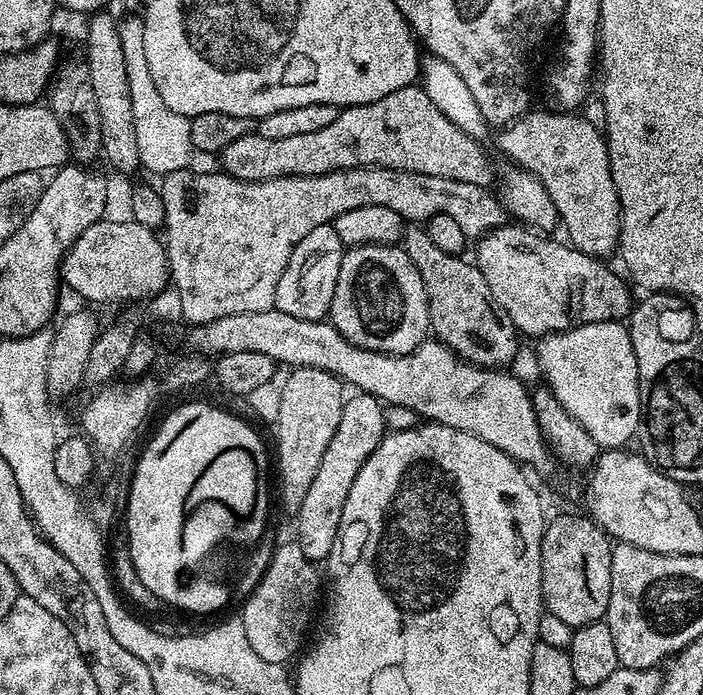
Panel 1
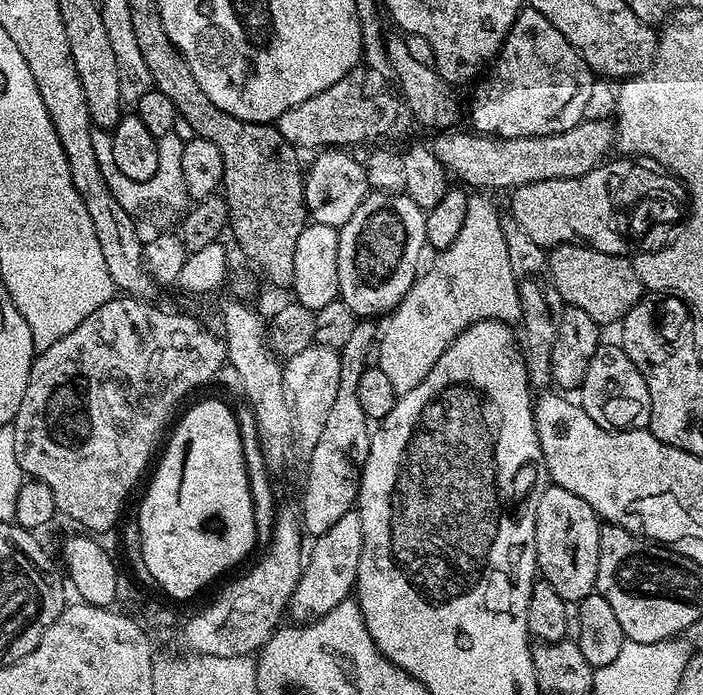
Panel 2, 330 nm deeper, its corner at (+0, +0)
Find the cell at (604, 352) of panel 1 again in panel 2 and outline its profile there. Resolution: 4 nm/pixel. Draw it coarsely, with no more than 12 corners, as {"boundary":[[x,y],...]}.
{"boundary":[[601,343],[578,403],[603,428],[648,428],[650,390],[619,343]]}

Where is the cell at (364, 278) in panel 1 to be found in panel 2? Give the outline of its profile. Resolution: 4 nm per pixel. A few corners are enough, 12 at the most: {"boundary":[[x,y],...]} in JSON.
{"boundary":[[372,190],[339,234],[339,299],[391,313],[418,279],[425,209]]}

